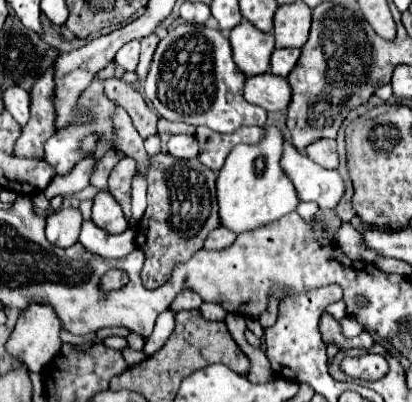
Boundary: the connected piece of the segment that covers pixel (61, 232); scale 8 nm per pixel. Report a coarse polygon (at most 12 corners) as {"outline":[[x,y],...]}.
{"outline":[[57,209],[47,217],[47,241],[59,247],[77,243],[81,213]]}

